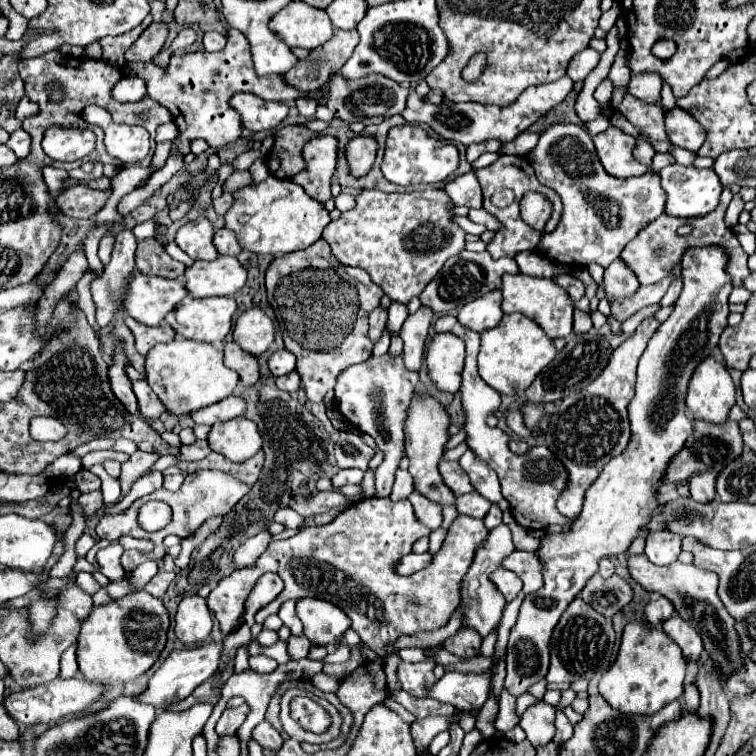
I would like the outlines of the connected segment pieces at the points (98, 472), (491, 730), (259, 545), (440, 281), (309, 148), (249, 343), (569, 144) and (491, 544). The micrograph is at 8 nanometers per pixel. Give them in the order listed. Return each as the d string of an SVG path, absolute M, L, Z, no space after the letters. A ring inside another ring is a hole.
M101 464L91 466L89 472L93 472L93 474L101 478L101 490L106 505L116 503L119 500L121 493L120 482L109 476Z
M490 689L489 698L476 717L475 727L481 732L485 740L493 738L495 733L494 721L499 711L498 700Z
M263 530L259 534L255 534L253 538L247 538L233 554L233 564L235 568L253 568L253 564L257 564L259 556L267 550L267 546L273 542L273 536Z
M461 252L461 256L449 258L445 262L445 266L441 268L441 272L435 276L435 280L431 280L427 284L427 288L421 292L419 300L423 306L431 308L433 312L451 312L451 310L459 310L463 304L467 304L473 298L479 298L491 290L501 288L501 276L509 272L509 274L517 274L517 262L513 258L491 258L489 252Z
M317 136L303 148L303 158L307 162L305 172L299 172L291 180L305 188L305 192L317 200L327 202L331 198L329 184L337 166L337 146L339 140L335 136Z
M251 308L239 314L233 328L233 340L243 350L247 350L249 354L261 354L267 348L271 348L273 338L275 338L273 320L261 308Z
M555 124L555 126L547 128L541 134L539 144L529 152L529 162L535 168L539 182L543 186L553 188L561 196L561 202L563 202L563 212L561 212L561 220L559 220L557 228L549 234L543 234L543 238L537 246L537 250L541 250L545 256L549 256L555 262L561 262L567 266L587 266L591 262L597 262L603 268L607 268L613 260L619 258L621 248L625 248L625 244L629 240L633 240L641 228L645 228L645 224L653 222L655 218L659 218L665 212L667 194L661 188L659 174L647 172L637 178L609 176L597 158L589 132L583 126Z
M507 524L497 526L495 530L491 530L491 534L477 546L475 550L475 558L473 564L469 568L469 572L465 574L463 580L463 590L461 590L461 606L465 608L465 620L463 626L471 626L475 628L481 638L489 635L489 632L499 624L501 620L501 612L505 608L505 598L501 596L501 592L497 592L497 586L491 582L491 572L501 568L501 562L513 552L513 540L511 540L511 530L507 528Z

